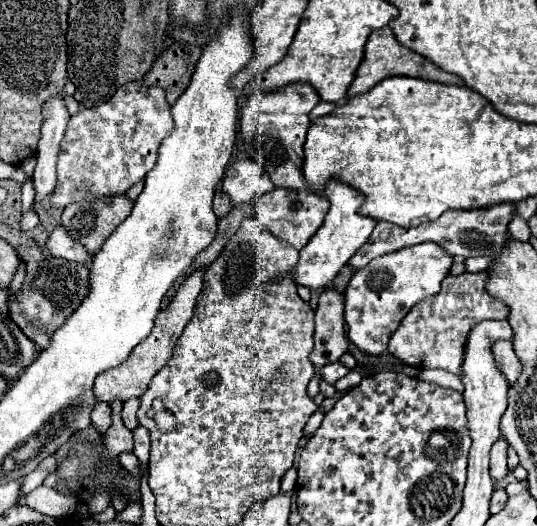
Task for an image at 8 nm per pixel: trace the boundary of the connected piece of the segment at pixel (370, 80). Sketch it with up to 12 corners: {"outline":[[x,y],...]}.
{"outline":[[390,28],[368,36],[346,100],[394,74],[462,84],[400,46]]}

